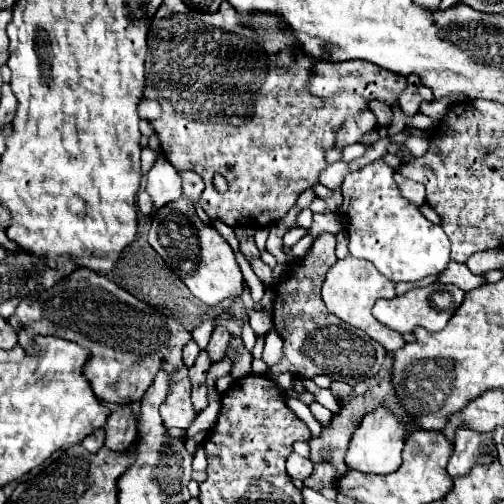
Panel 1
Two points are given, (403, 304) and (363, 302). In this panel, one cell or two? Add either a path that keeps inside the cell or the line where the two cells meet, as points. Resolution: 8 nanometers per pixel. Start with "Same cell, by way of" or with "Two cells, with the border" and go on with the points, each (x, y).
Two cells, with the border (397, 295), (394, 298), (376, 301), (372, 313), (378, 318), (380, 323), (403, 334)

